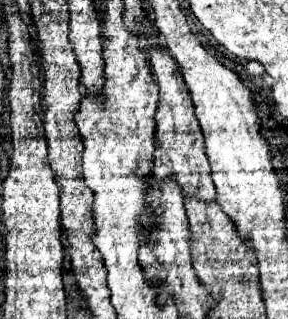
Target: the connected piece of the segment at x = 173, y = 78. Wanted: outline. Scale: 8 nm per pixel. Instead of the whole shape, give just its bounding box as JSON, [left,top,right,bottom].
[149,46,215,200]

